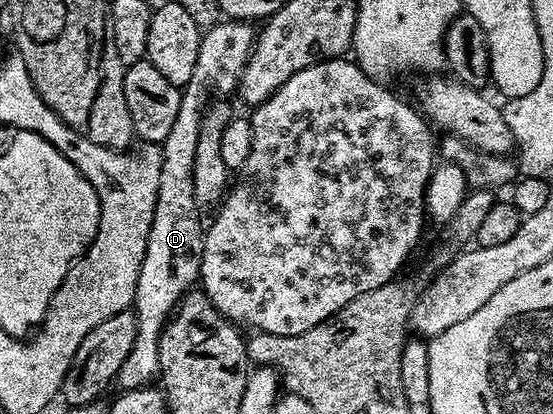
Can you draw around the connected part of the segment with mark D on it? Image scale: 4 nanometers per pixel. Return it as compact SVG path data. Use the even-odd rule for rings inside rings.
M231 18L215 24L201 35L194 78L190 78L190 82L184 85L180 93L178 118L174 118L170 134L166 134L163 144L159 145L162 170L158 176L158 198L146 242L146 254L138 270L134 301L138 338L134 338L134 350L130 350L122 370L118 370L114 381L117 389L129 392L135 388L146 388L157 379L162 330L172 319L184 295L197 287L206 231L205 221L200 221L201 205L194 198L194 150L198 150L200 141L200 119L213 99L214 92L237 91L253 43L253 25Z

